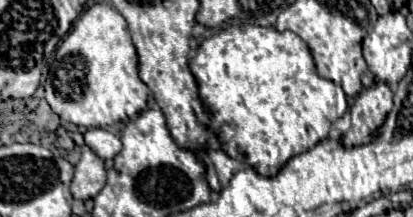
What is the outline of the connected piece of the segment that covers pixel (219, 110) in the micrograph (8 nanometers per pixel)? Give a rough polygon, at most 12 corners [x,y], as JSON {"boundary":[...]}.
{"boundary":[[292,32],[190,60],[222,150],[264,176],[348,110]]}

